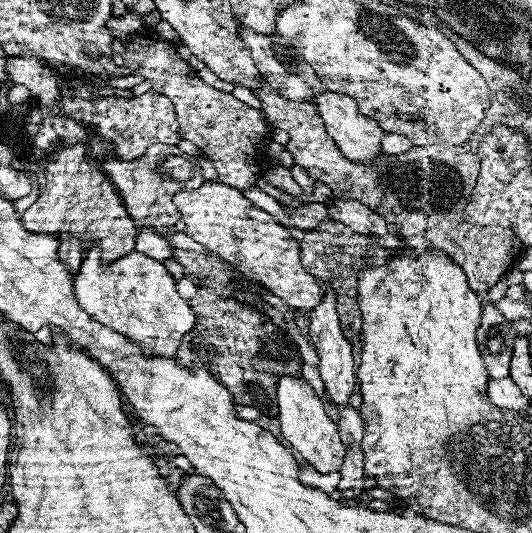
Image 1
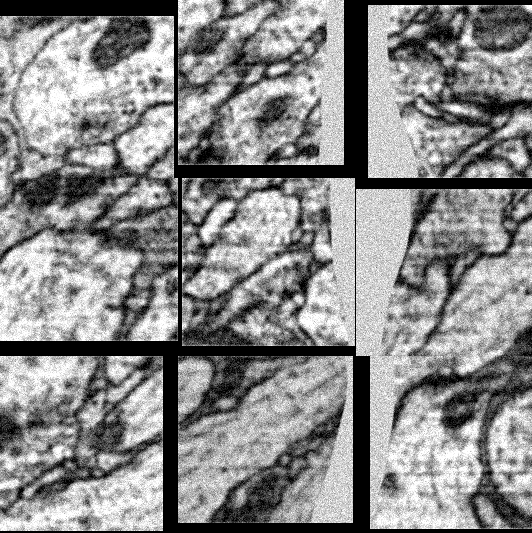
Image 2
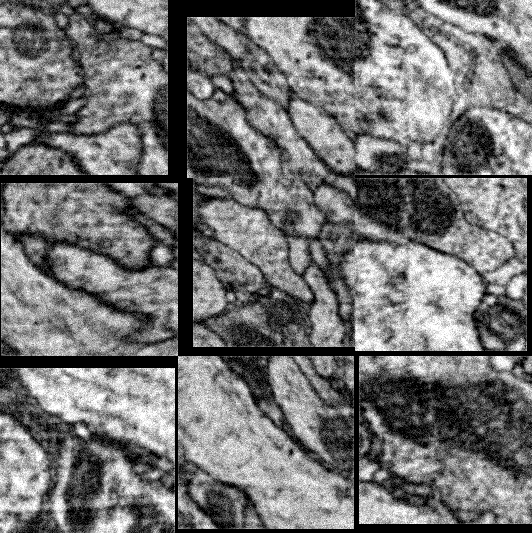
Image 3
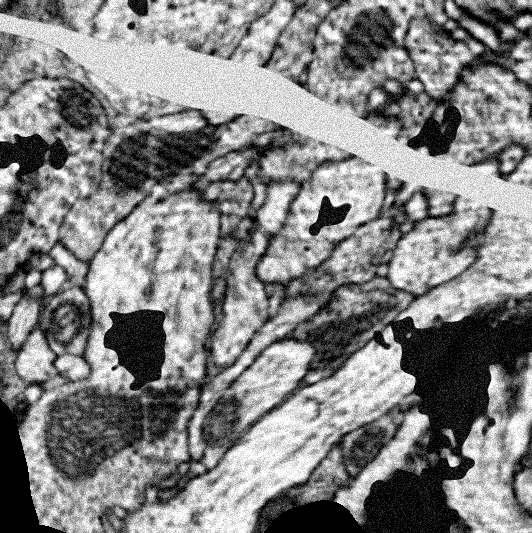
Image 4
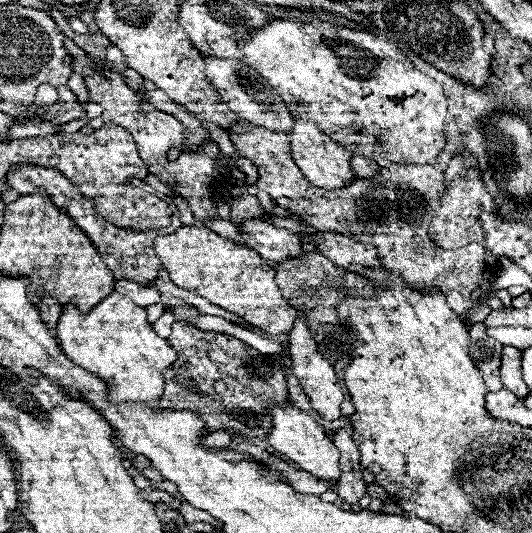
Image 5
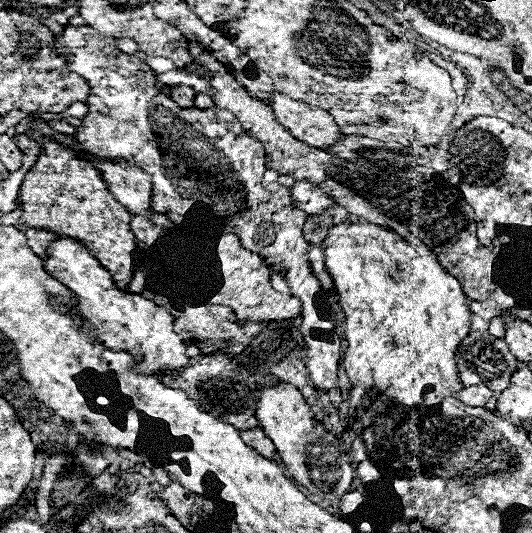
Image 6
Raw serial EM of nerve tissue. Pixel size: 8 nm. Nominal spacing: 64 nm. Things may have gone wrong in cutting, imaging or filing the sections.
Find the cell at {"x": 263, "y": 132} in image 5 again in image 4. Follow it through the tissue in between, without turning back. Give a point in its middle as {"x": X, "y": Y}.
{"x": 146, "y": 161}

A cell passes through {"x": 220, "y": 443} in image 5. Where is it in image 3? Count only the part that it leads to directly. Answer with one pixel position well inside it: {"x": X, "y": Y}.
{"x": 272, "y": 410}

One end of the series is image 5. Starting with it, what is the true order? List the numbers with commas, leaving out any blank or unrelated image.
5, 1, 2, 4, 3, 6

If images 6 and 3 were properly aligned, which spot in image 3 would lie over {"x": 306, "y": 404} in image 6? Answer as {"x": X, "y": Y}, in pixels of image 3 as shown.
{"x": 305, "y": 376}

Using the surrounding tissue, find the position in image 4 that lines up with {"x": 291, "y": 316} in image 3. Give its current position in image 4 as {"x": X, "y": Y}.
{"x": 295, "y": 299}

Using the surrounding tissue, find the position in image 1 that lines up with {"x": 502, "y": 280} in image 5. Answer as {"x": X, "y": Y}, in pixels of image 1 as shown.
{"x": 522, "y": 264}

